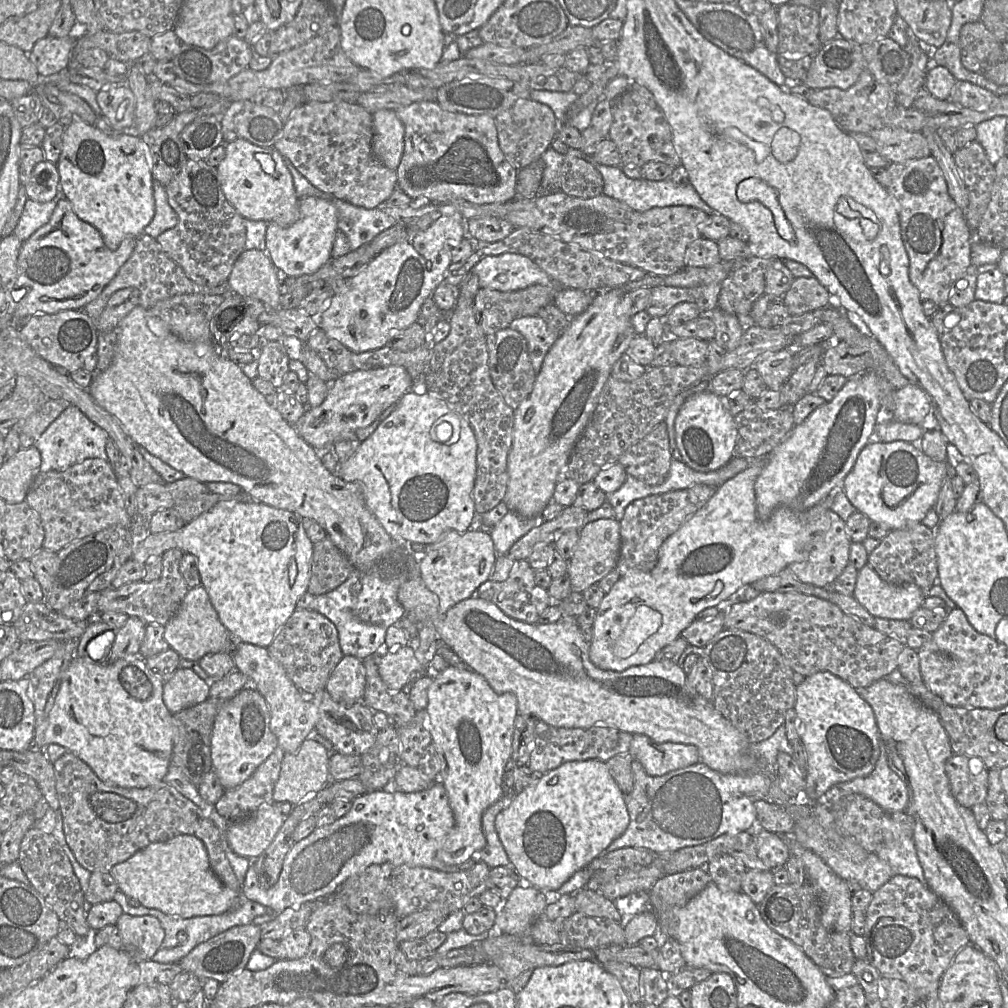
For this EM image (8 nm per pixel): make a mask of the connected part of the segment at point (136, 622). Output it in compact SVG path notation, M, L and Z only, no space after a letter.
M129 617L124 626L116 631L108 662L120 659L136 659L145 635L146 624L137 617Z

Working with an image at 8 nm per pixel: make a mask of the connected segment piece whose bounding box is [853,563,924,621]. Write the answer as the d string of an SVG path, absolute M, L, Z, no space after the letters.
M867 563L858 571L853 597L875 618L909 621L912 614L922 606L924 593L915 584L893 585L883 581L873 570L873 568Z

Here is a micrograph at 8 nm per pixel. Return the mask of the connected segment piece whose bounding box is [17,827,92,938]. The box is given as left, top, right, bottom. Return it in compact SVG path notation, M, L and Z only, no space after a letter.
M31 827L21 841L17 862L30 885L42 896L59 920L66 922L78 938L89 935L92 929L87 923L87 913L83 909L84 893L67 855L53 834Z

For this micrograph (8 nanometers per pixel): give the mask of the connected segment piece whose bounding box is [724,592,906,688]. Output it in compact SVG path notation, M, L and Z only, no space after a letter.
M760 593L750 601L734 603L724 609L724 629L741 630L764 638L780 651L794 672L808 677L817 672L827 671L853 688L865 688L896 670L898 656L906 646L905 643L844 614L837 605L828 600L801 593Z

